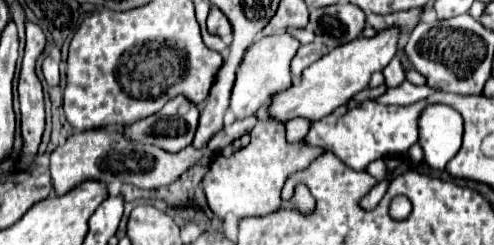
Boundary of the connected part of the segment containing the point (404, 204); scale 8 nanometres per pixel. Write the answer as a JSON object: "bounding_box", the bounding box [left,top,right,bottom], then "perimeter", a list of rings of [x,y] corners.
{"bounding_box":[389,196,412,221],"perimeter":[[[405,196],[395,197],[390,204],[389,214],[398,221],[408,218],[412,210],[412,205],[409,199]]]}

